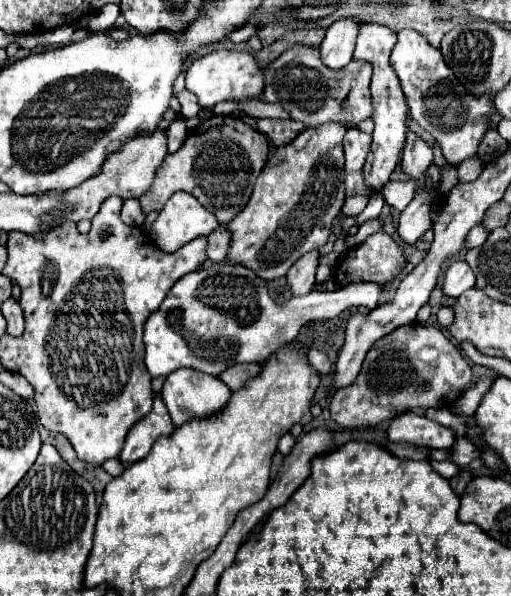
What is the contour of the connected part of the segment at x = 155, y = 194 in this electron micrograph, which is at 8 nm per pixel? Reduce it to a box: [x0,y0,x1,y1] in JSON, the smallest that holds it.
[139,116,269,224]

